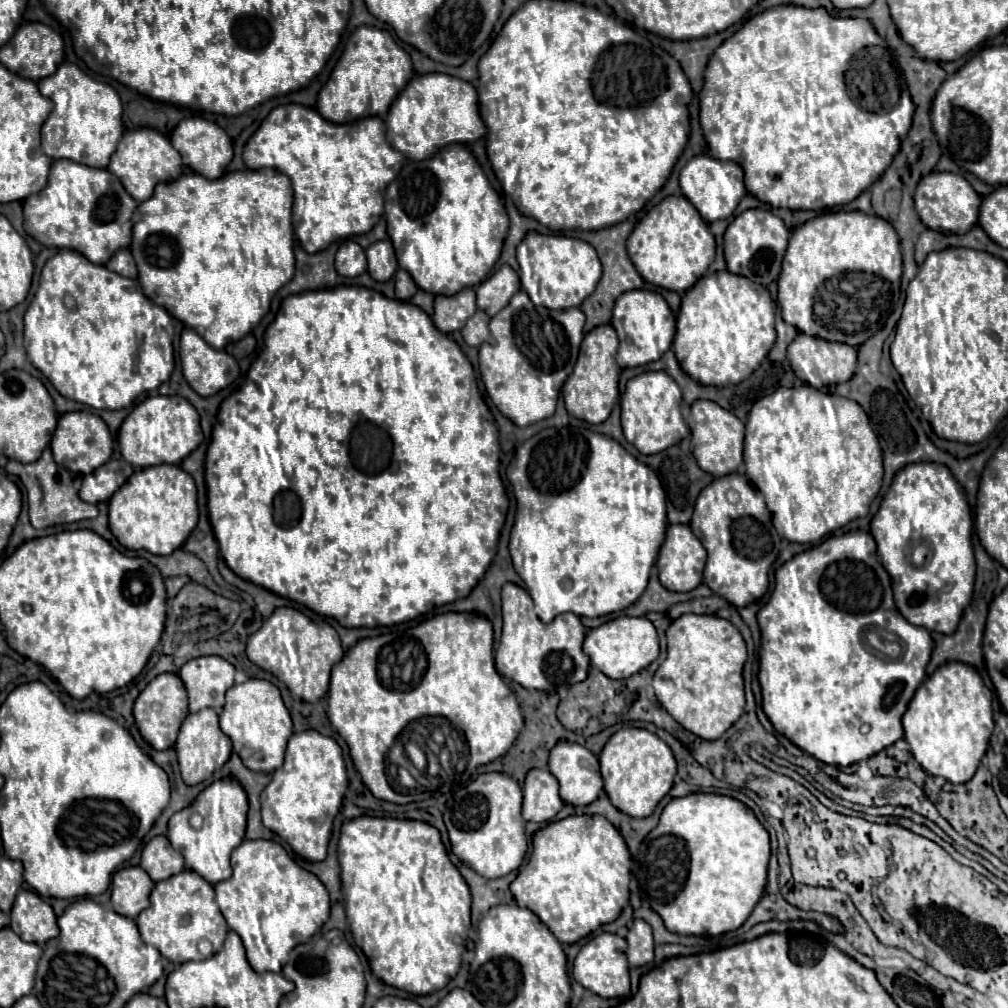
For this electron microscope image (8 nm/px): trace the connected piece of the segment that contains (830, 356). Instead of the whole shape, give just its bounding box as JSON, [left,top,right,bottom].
[788,334,856,388]

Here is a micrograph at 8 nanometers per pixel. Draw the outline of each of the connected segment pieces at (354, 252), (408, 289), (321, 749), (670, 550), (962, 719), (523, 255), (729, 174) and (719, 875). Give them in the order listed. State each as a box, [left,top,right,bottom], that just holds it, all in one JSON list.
[[334,240,366,278],[396,270,418,300],[260,730,346,862],[658,526,706,592],[902,662,994,784],[516,232,602,310],[680,154,746,222],[640,792,770,936]]

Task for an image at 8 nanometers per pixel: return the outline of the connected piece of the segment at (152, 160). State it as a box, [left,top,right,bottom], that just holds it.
[108,128,182,202]

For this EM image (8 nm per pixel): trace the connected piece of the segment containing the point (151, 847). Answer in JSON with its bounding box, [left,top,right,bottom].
[140,836,184,882]

